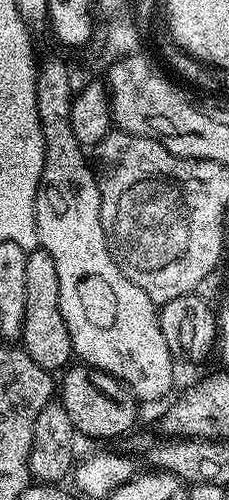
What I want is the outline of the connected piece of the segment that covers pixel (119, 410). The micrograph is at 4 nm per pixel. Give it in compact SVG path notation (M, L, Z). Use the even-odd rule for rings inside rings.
M73 365L64 372L65 380L59 383L59 402L71 416L78 436L89 439L117 439L137 423L139 401L133 392L103 369Z

